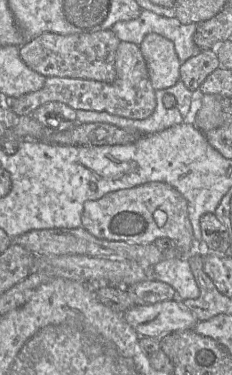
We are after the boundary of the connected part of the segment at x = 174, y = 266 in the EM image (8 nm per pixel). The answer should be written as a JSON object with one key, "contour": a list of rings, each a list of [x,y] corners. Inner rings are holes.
{"contour":[[[184,256],[165,257],[156,263],[153,266],[153,279],[172,286],[178,302],[182,299],[197,298],[200,294],[189,261]]]}

